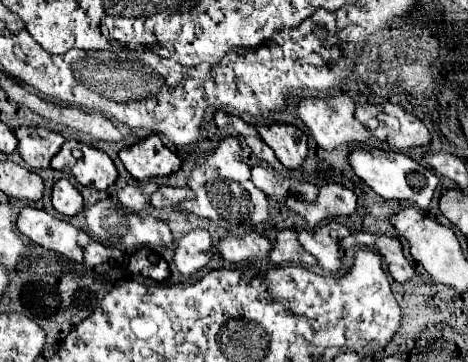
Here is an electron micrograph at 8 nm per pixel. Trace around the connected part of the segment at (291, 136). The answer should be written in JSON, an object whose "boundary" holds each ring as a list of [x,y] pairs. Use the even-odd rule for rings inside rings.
{"boundary":[[[271,124],[255,128],[285,168],[295,170],[305,162],[305,156],[309,152],[307,136],[299,128],[291,124]]]}

